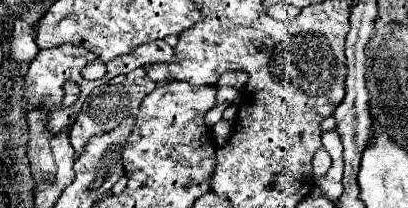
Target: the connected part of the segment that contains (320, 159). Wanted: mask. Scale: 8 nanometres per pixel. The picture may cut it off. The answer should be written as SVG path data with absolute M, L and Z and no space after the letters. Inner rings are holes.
M319 148L313 156L313 174L315 174L315 178L323 176L329 168L331 168L331 156L325 148Z

